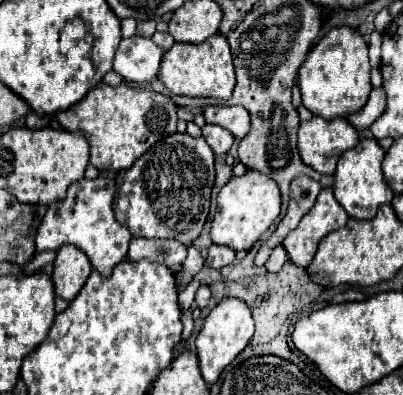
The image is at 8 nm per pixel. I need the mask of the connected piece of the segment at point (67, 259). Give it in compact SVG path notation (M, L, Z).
M64 245L58 249L56 259L54 259L54 291L58 297L72 301L86 279L92 273L90 259L76 247L76 245Z

